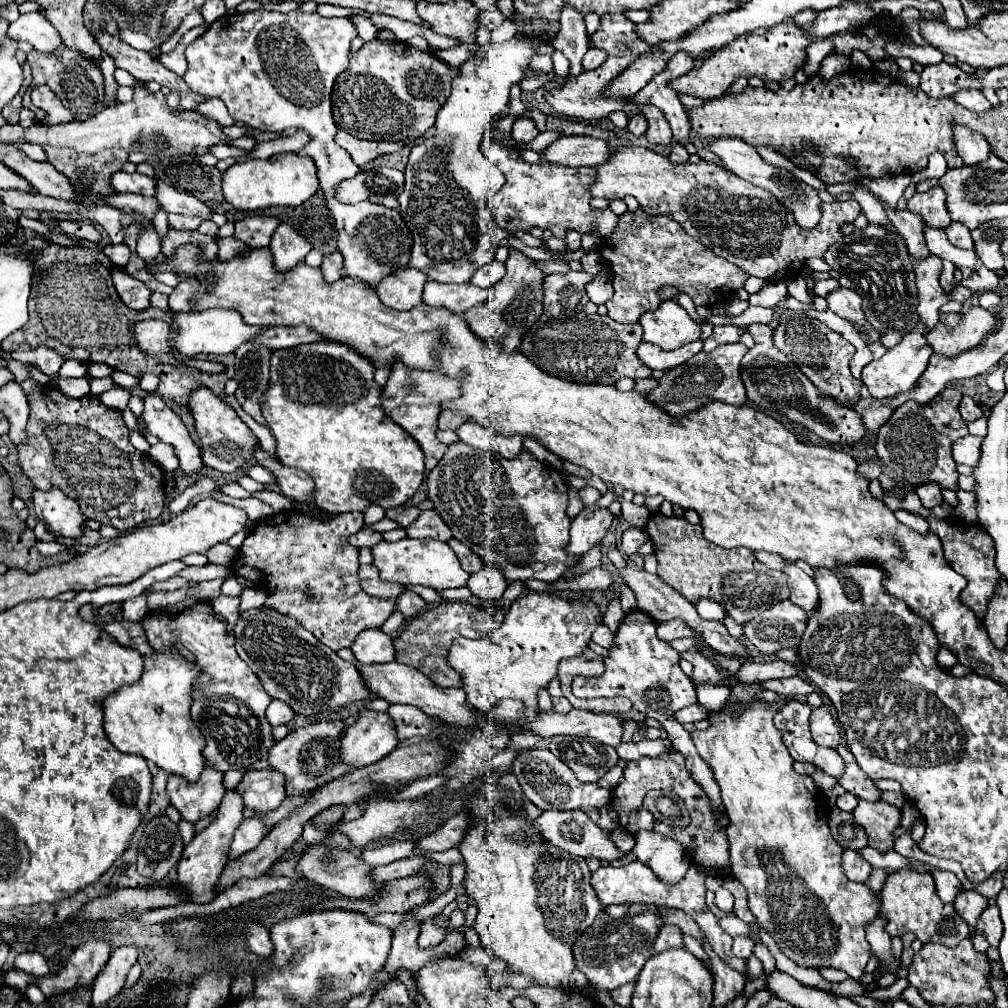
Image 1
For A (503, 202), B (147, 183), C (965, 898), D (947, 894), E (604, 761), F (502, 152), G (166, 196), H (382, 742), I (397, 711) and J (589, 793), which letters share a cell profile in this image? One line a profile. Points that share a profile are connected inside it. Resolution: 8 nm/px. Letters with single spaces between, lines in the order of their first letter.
A F
B
C
D
E
G
H
I
J

